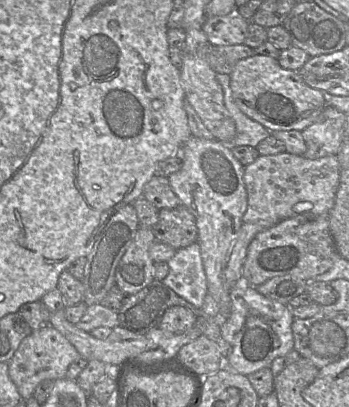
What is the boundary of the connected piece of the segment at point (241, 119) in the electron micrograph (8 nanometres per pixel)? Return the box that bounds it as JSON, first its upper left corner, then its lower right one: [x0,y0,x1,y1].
[216,74,272,148]

